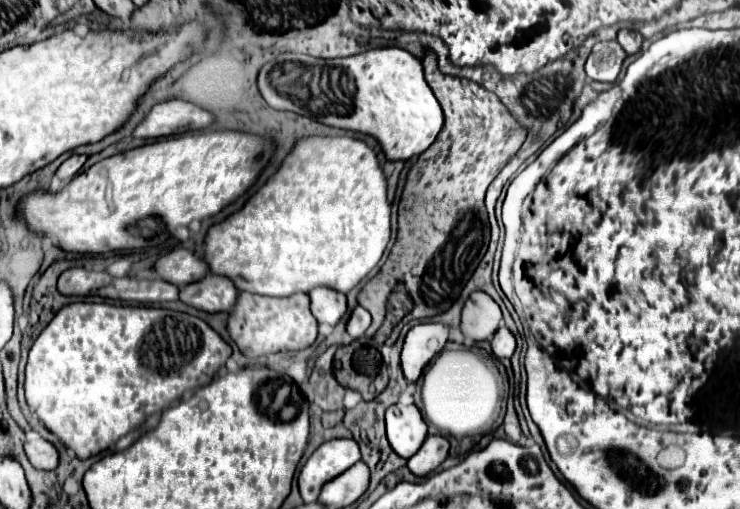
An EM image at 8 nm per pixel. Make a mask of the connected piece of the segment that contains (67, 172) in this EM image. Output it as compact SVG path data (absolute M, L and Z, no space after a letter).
M72 154L68 160L64 160L64 162L58 166L56 176L58 176L60 180L72 180L72 178L80 172L80 168L84 166L84 162L86 162L86 156Z

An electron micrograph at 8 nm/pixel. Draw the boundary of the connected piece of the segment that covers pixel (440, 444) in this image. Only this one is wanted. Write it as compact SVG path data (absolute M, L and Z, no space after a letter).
M428 436L422 448L408 458L408 468L416 476L428 476L432 470L436 470L448 456L450 442L444 436Z

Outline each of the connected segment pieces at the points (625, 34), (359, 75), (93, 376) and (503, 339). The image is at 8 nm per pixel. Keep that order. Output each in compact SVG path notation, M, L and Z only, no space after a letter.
M624 28L624 30L620 30L620 34L618 34L618 42L620 42L620 46L624 46L624 50L626 50L628 54L636 54L636 52L640 50L644 38L642 38L640 32L634 32L634 30Z
M378 48L334 60L286 52L264 68L258 88L274 110L296 112L328 126L374 136L388 160L418 156L442 130L442 108L424 80L422 62L406 50Z
M76 302L64 306L30 348L24 384L26 402L66 448L86 460L108 450L150 414L166 410L186 390L206 386L230 354L232 348L200 318L160 308Z
M500 326L496 330L496 334L494 334L494 338L492 338L490 344L492 344L494 356L498 356L498 358L510 358L512 352L514 352L514 348L516 348L516 338L514 338L514 334L506 326Z

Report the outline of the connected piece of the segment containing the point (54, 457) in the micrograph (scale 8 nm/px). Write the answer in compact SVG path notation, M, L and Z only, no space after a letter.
M30 440L24 444L24 452L36 470L54 470L58 466L58 450L48 440Z

